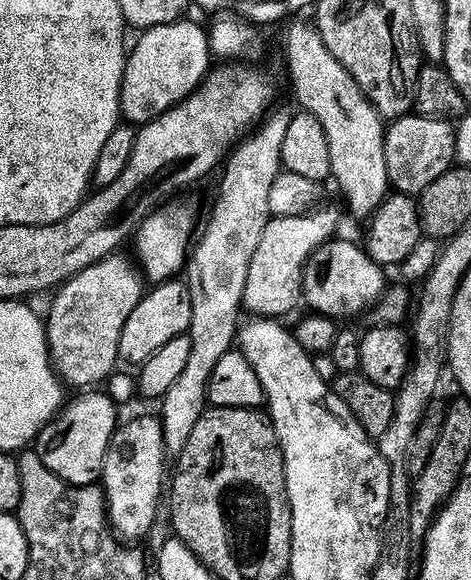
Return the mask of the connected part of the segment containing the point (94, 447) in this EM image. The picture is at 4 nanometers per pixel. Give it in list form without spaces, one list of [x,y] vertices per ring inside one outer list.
[[[92,383],[72,390],[69,399],[55,411],[55,421],[39,437],[33,452],[51,473],[72,483],[94,482],[103,466],[103,452],[107,437],[117,420],[117,404],[107,390],[106,384]]]

